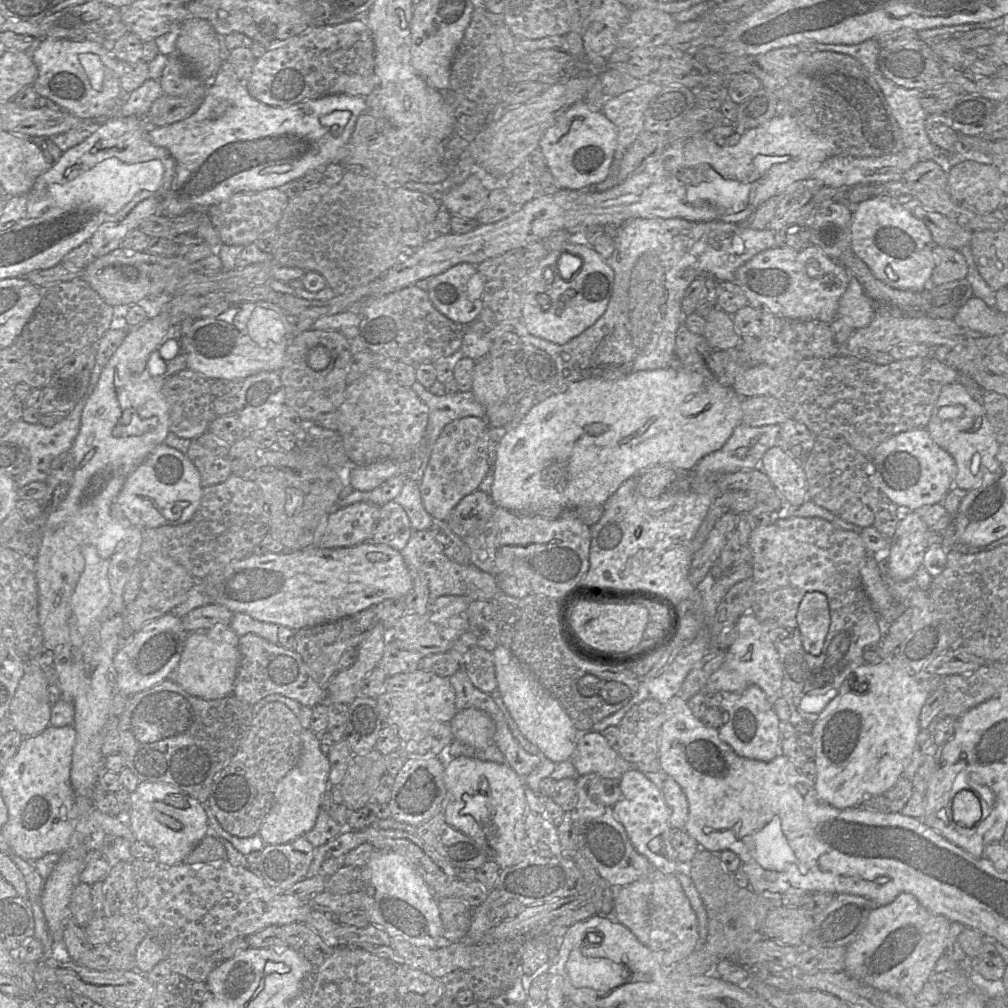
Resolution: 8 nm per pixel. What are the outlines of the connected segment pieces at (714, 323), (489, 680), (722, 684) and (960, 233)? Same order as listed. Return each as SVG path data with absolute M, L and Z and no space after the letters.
M714 306L705 318L704 338L713 350L730 350L738 345L740 336L732 315Z
M478 647L471 660L463 666L475 687L491 694L497 689L497 679L493 654L483 647Z
M752 613L742 615L736 622L736 640L726 651L720 668L708 679L700 691L720 691L722 693L741 692L750 685L757 685L766 694L771 705L782 697L783 669L778 652L769 635Z
M910 201L903 206L927 226L936 246L960 250L970 245L973 232L963 229L937 212L925 209L916 201Z

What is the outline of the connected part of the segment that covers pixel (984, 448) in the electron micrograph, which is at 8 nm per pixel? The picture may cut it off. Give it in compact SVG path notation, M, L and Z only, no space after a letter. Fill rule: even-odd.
M960 383L945 385L932 409L925 428L931 439L947 451L957 467L954 486L966 491L979 487L984 478L1002 466L995 458L999 443L989 423L983 405L974 399Z

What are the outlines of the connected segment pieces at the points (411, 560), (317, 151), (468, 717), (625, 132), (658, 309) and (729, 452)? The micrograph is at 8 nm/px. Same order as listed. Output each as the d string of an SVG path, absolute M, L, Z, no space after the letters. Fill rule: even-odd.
M430 529L413 531L401 554L412 573L424 573L429 588L430 601L442 595L457 595L471 600L490 601L500 590L495 576L481 571L473 564L458 564L443 552Z
M226 60L222 62L215 77L210 82L204 83L206 83L204 99L199 108L192 115L181 121L161 127L147 126L147 135L149 140L154 145L167 149L175 160L175 175L170 188L166 193L161 194L158 197L149 197L139 202L121 221L102 224L88 241L91 246L93 258L104 256L113 250L118 249L125 236L130 231L138 229L143 221L151 216L164 215L177 217L190 210L207 210L211 206L228 200L231 196L237 193L251 193L270 188L280 188L291 181L300 180L312 170L321 170L329 164L341 164L342 160L348 155L348 143L353 133L356 119L366 110L365 97L351 96L347 94L326 95L318 99L302 101L287 107L273 107L266 105L250 95L245 83L241 82L237 78L231 64Z
M467 708L456 712L450 721L454 739L476 749L494 744L496 725L484 710Z
M644 82L618 96L608 98L601 112L616 129L617 147L614 160L607 178L584 188L584 192L601 192L610 189L618 183L618 162L624 156L628 147L644 131L644 112L653 97L663 86L652 82Z
M634 218L619 227L613 241L614 250L606 261L613 270L614 279L603 315L565 344L556 344L529 333L520 336L520 343L541 349L553 358L557 372L548 387L566 389L571 383L589 377L620 377L674 365L676 332L684 318L681 302L689 284L698 276L712 276L718 282L735 282L739 267L756 254L776 246L774 232L768 228L754 230L721 221L690 222L681 218Z
M738 424L725 444L704 456L691 471L693 475L715 475L760 467L764 453L777 445L780 425L749 427Z

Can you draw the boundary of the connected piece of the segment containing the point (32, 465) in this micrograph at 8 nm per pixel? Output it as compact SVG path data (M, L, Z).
M82 398L61 422L52 427L45 427L40 423L30 424L23 420L12 422L10 430L1 437L2 440L27 448L30 456L29 464L25 470L14 477L19 489L31 482L46 481L49 475L51 461L58 455L71 449L80 429L81 415L85 402L86 398Z

